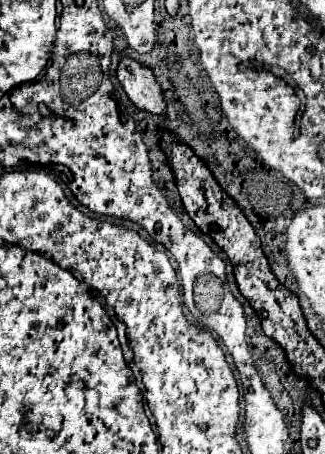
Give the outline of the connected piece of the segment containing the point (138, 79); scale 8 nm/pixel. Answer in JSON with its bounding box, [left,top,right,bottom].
[118,57,166,117]

